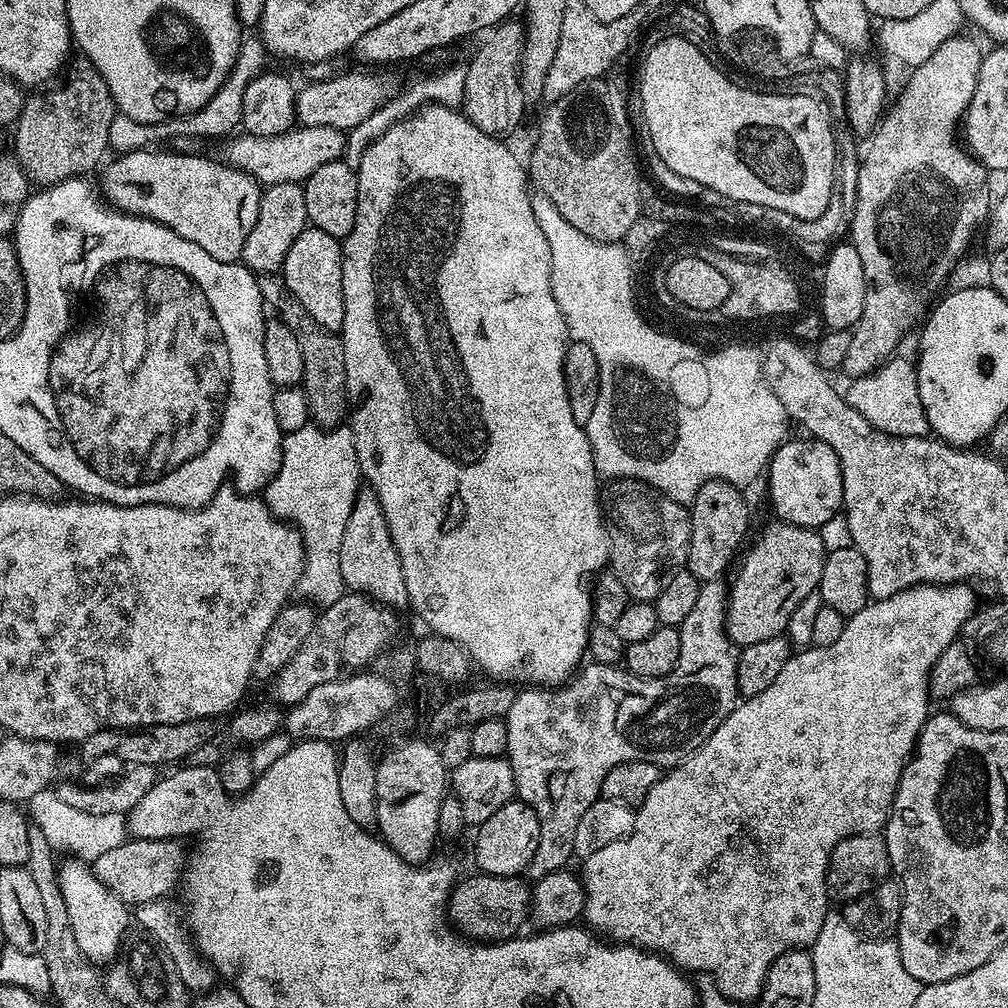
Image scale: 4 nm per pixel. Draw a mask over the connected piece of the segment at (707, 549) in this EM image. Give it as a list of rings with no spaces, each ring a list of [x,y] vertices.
[[[711,480],[703,484],[692,499],[692,525],[686,568],[695,574],[697,580],[703,582],[721,579],[725,575],[723,572],[727,570],[728,563],[737,559],[741,551],[740,543],[748,532],[748,504],[744,501],[744,495],[735,484],[725,480]]]

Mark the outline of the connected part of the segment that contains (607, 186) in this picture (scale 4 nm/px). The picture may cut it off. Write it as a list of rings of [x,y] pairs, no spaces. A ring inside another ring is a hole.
[[[604,78],[588,80],[569,95],[547,105],[549,108],[545,110],[540,129],[536,132],[532,161],[526,164],[531,187],[558,206],[558,214],[562,214],[574,230],[582,230],[586,238],[594,238],[603,244],[630,232],[640,214],[642,197],[640,172],[636,169],[638,156],[636,152],[632,153],[632,132],[628,129],[628,112],[624,109],[619,90],[611,88],[606,81]]]

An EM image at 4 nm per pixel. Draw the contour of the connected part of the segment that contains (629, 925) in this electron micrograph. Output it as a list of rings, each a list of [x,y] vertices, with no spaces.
[[[967,583],[916,584],[890,598],[872,600],[862,610],[847,617],[842,635],[834,646],[809,646],[793,654],[786,666],[782,666],[778,678],[774,678],[774,682],[768,684],[762,694],[741,699],[701,748],[661,775],[654,790],[650,790],[643,804],[635,809],[636,827],[630,835],[583,857],[583,923],[609,941],[635,944],[637,948],[655,952],[671,960],[681,970],[692,974],[709,972],[718,990],[722,990],[728,1000],[755,1001],[764,989],[766,974],[773,962],[793,948],[811,949],[818,938],[818,930],[822,930],[822,922],[830,910],[828,855],[834,846],[851,836],[879,833],[887,822],[902,770],[908,764],[909,756],[916,751],[916,739],[920,737],[920,731],[930,715],[928,675],[932,673],[934,662],[938,662],[938,654],[942,654],[946,646],[957,643],[964,623],[977,611],[976,592],[972,588],[975,587]]]

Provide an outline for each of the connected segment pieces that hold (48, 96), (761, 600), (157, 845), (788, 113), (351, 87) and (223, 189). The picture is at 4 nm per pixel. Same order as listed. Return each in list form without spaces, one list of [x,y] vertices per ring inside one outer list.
[[[74,60],[63,73],[65,84],[33,91],[36,93],[25,99],[24,112],[14,125],[14,155],[29,181],[36,186],[87,177],[92,174],[88,172],[101,167],[110,152],[110,122],[114,122],[118,114],[110,86],[89,60]]]
[[[777,519],[776,524],[768,524],[760,532],[760,537],[752,544],[748,553],[743,553],[739,561],[740,569],[736,572],[732,584],[728,588],[728,613],[724,619],[724,627],[728,629],[728,636],[733,644],[743,646],[754,642],[766,642],[766,638],[781,635],[790,622],[790,614],[806,594],[817,591],[822,578],[825,550],[822,538],[815,528],[803,528],[797,524],[787,524],[784,520]]]
[[[129,838],[120,846],[100,854],[92,862],[100,882],[122,898],[124,904],[139,906],[163,899],[175,885],[179,885],[187,865],[188,854],[177,839]]]
[[[668,35],[664,41],[649,47],[646,52],[648,53],[644,56],[644,65],[640,68],[640,108],[644,111],[644,128],[648,131],[646,140],[653,144],[662,162],[666,162],[670,170],[700,183],[703,189],[716,191],[727,201],[773,207],[774,210],[782,210],[783,213],[792,214],[806,221],[819,221],[825,215],[834,199],[834,193],[829,190],[828,184],[838,184],[832,170],[832,156],[835,154],[835,140],[838,136],[832,124],[824,124],[824,116],[820,116],[820,108],[812,104],[812,98],[776,100],[776,94],[758,93],[753,89],[742,90],[731,81],[729,73],[714,70],[708,60],[704,60],[702,51],[686,42],[680,35]]]
[[[350,72],[346,76],[333,74],[326,80],[313,80],[305,85],[305,88],[301,87],[296,94],[296,118],[305,128],[314,126],[330,126],[341,130],[353,128],[358,126],[358,122],[366,122],[366,118],[370,118],[370,114],[374,114],[378,109],[384,107],[390,99],[389,93],[384,93],[383,86],[374,77],[366,76],[362,72]]]
[[[164,150],[125,152],[112,158],[116,160],[109,159],[102,168],[104,177],[98,180],[104,199],[113,208],[128,212],[131,216],[145,216],[147,220],[164,224],[174,230],[174,234],[186,238],[186,242],[202,246],[202,250],[206,250],[210,258],[218,258],[218,262],[237,263],[242,246],[246,246],[246,234],[250,234],[254,221],[258,219],[261,185],[257,184],[254,177],[231,168],[219,159],[206,160],[202,156],[179,156],[176,152],[160,151]]]

